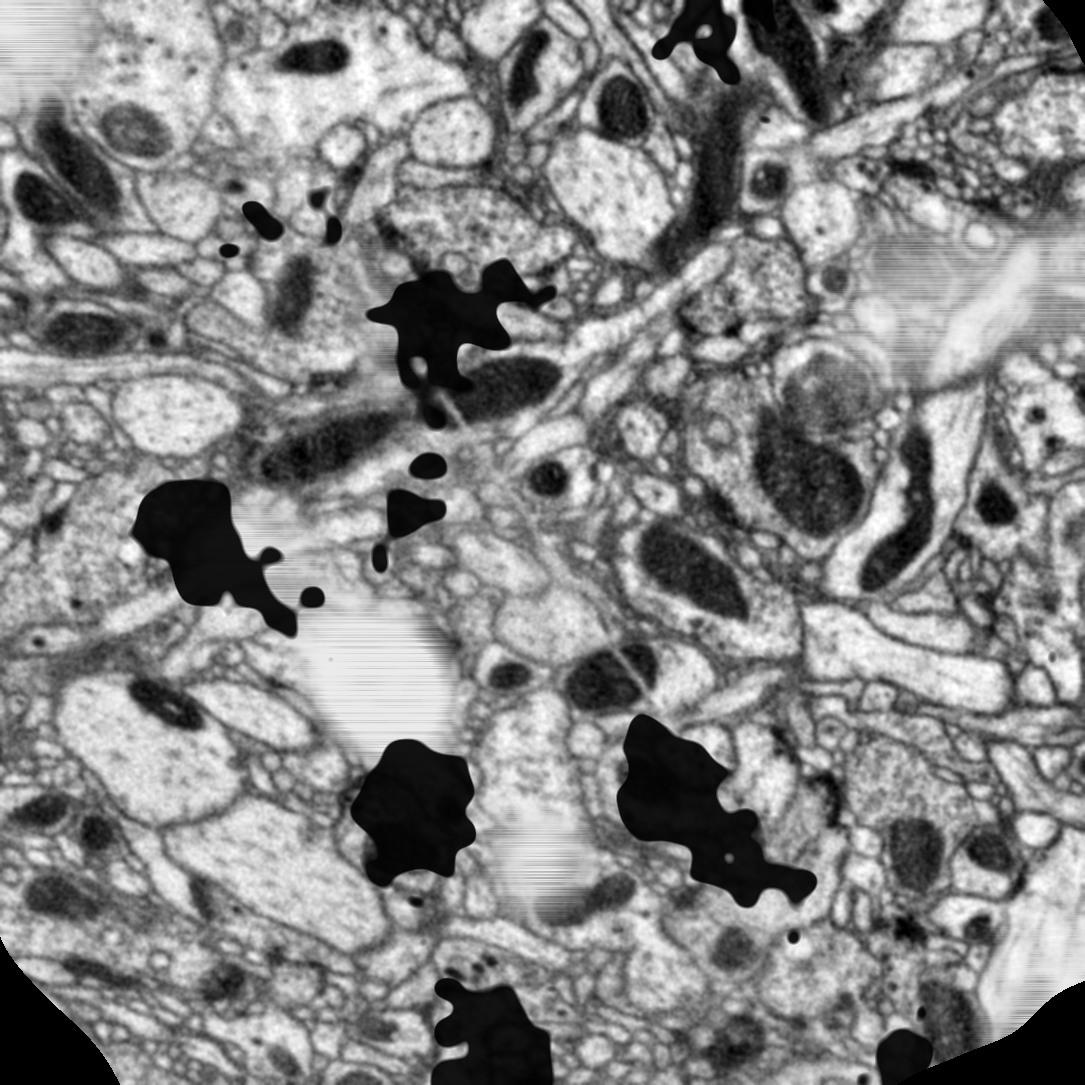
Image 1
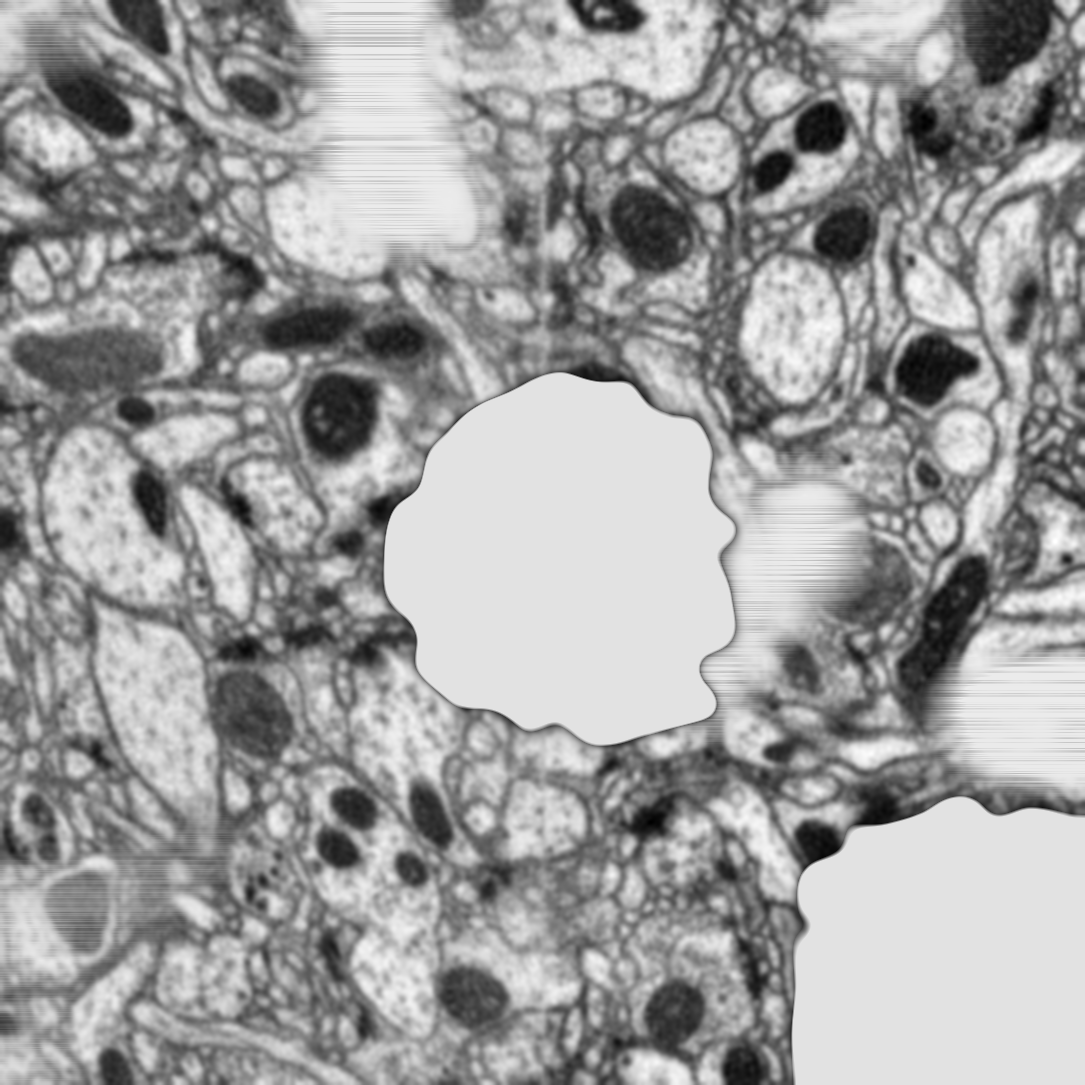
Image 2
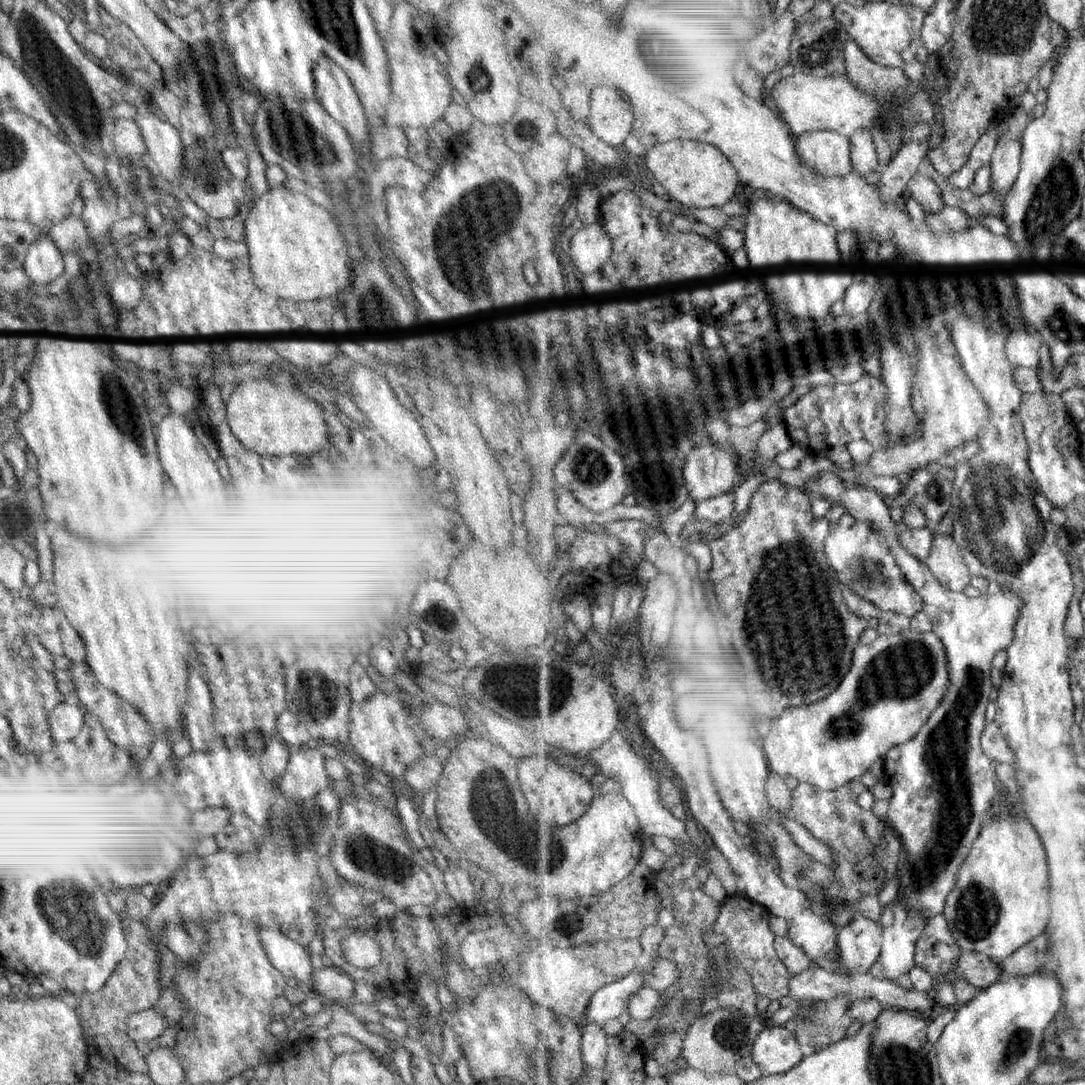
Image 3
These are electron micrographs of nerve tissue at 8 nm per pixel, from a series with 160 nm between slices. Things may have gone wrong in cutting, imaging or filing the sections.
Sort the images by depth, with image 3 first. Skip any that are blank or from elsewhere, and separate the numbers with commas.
3, 1, 2

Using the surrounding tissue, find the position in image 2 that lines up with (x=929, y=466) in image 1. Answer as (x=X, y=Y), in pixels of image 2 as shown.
(x=905, y=698)

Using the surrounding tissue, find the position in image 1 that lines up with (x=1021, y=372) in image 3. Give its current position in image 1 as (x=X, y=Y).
(x=850, y=143)

